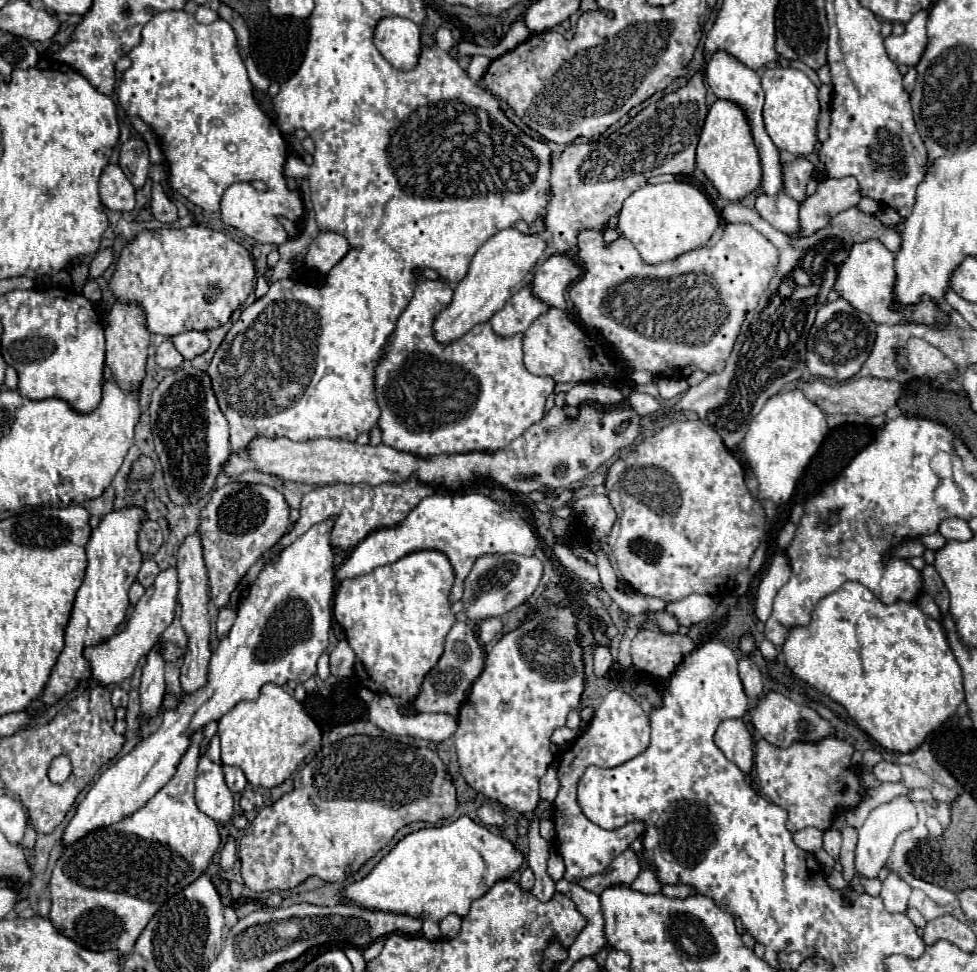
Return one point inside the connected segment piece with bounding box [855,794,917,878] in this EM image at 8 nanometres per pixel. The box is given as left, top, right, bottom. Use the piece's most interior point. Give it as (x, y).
(876, 837)

